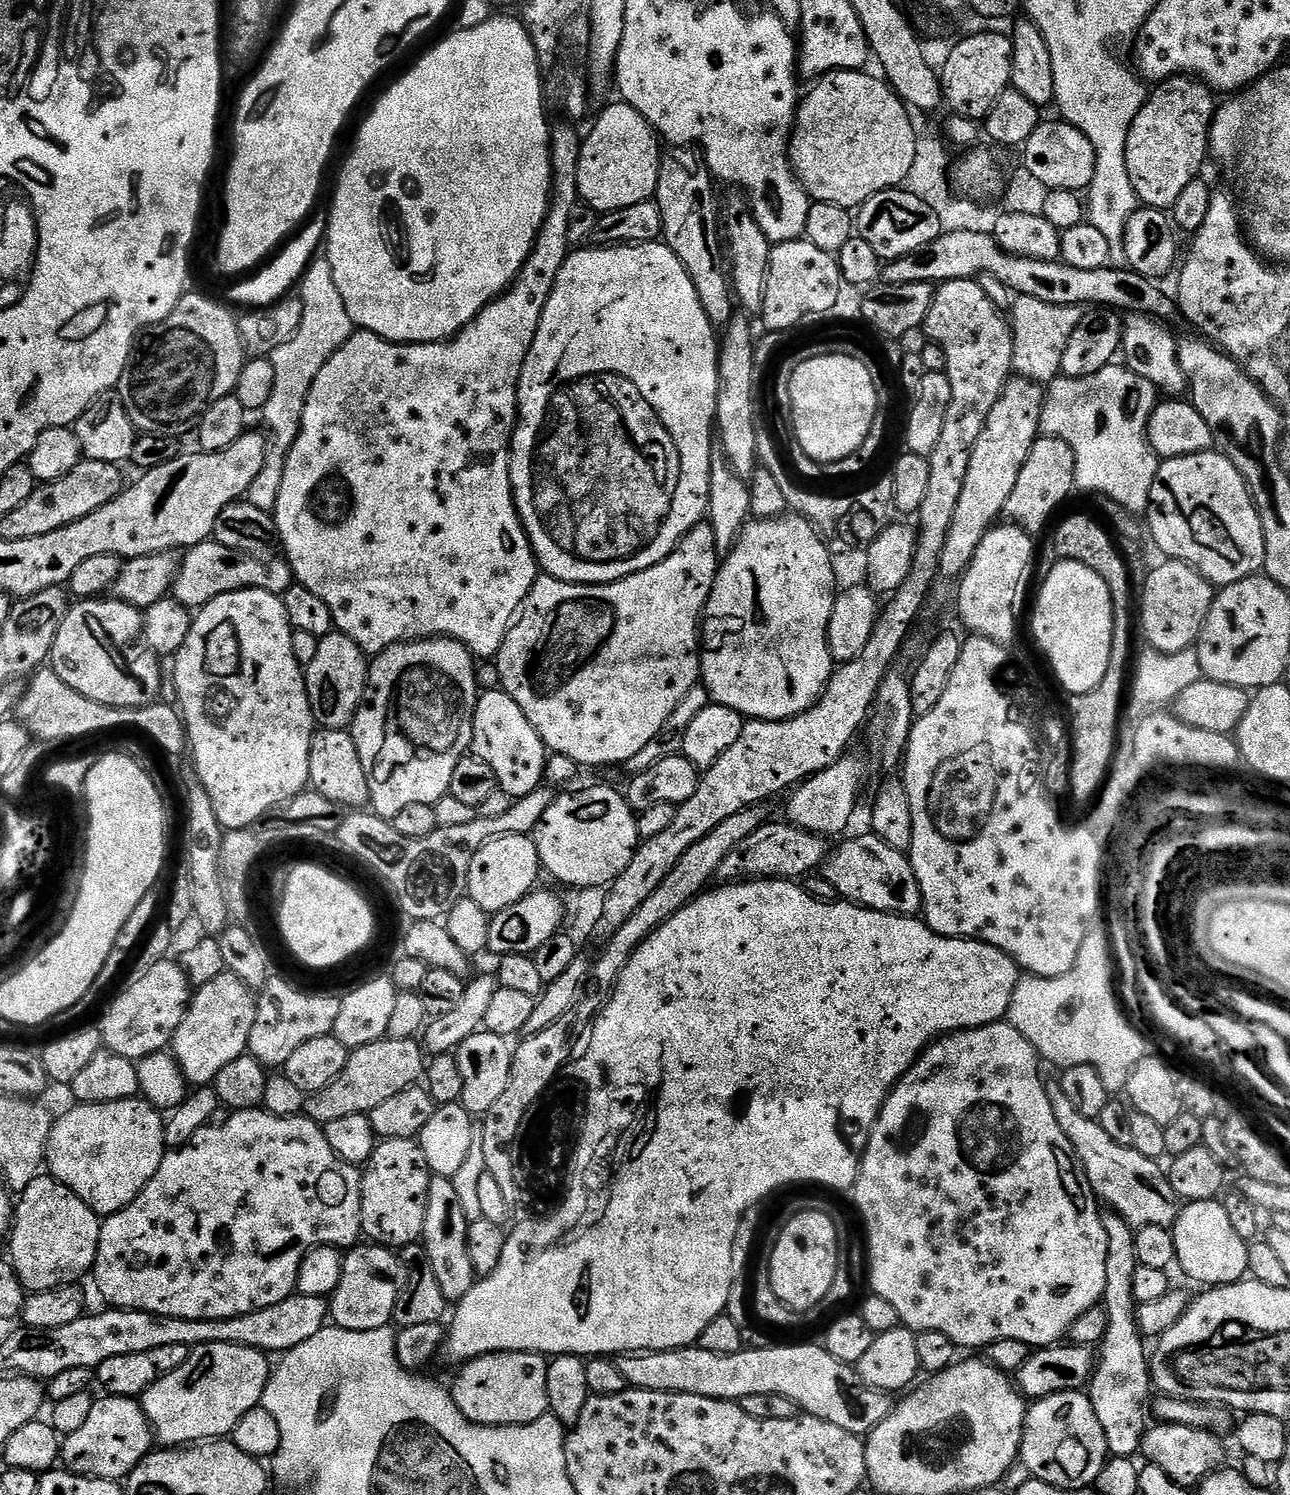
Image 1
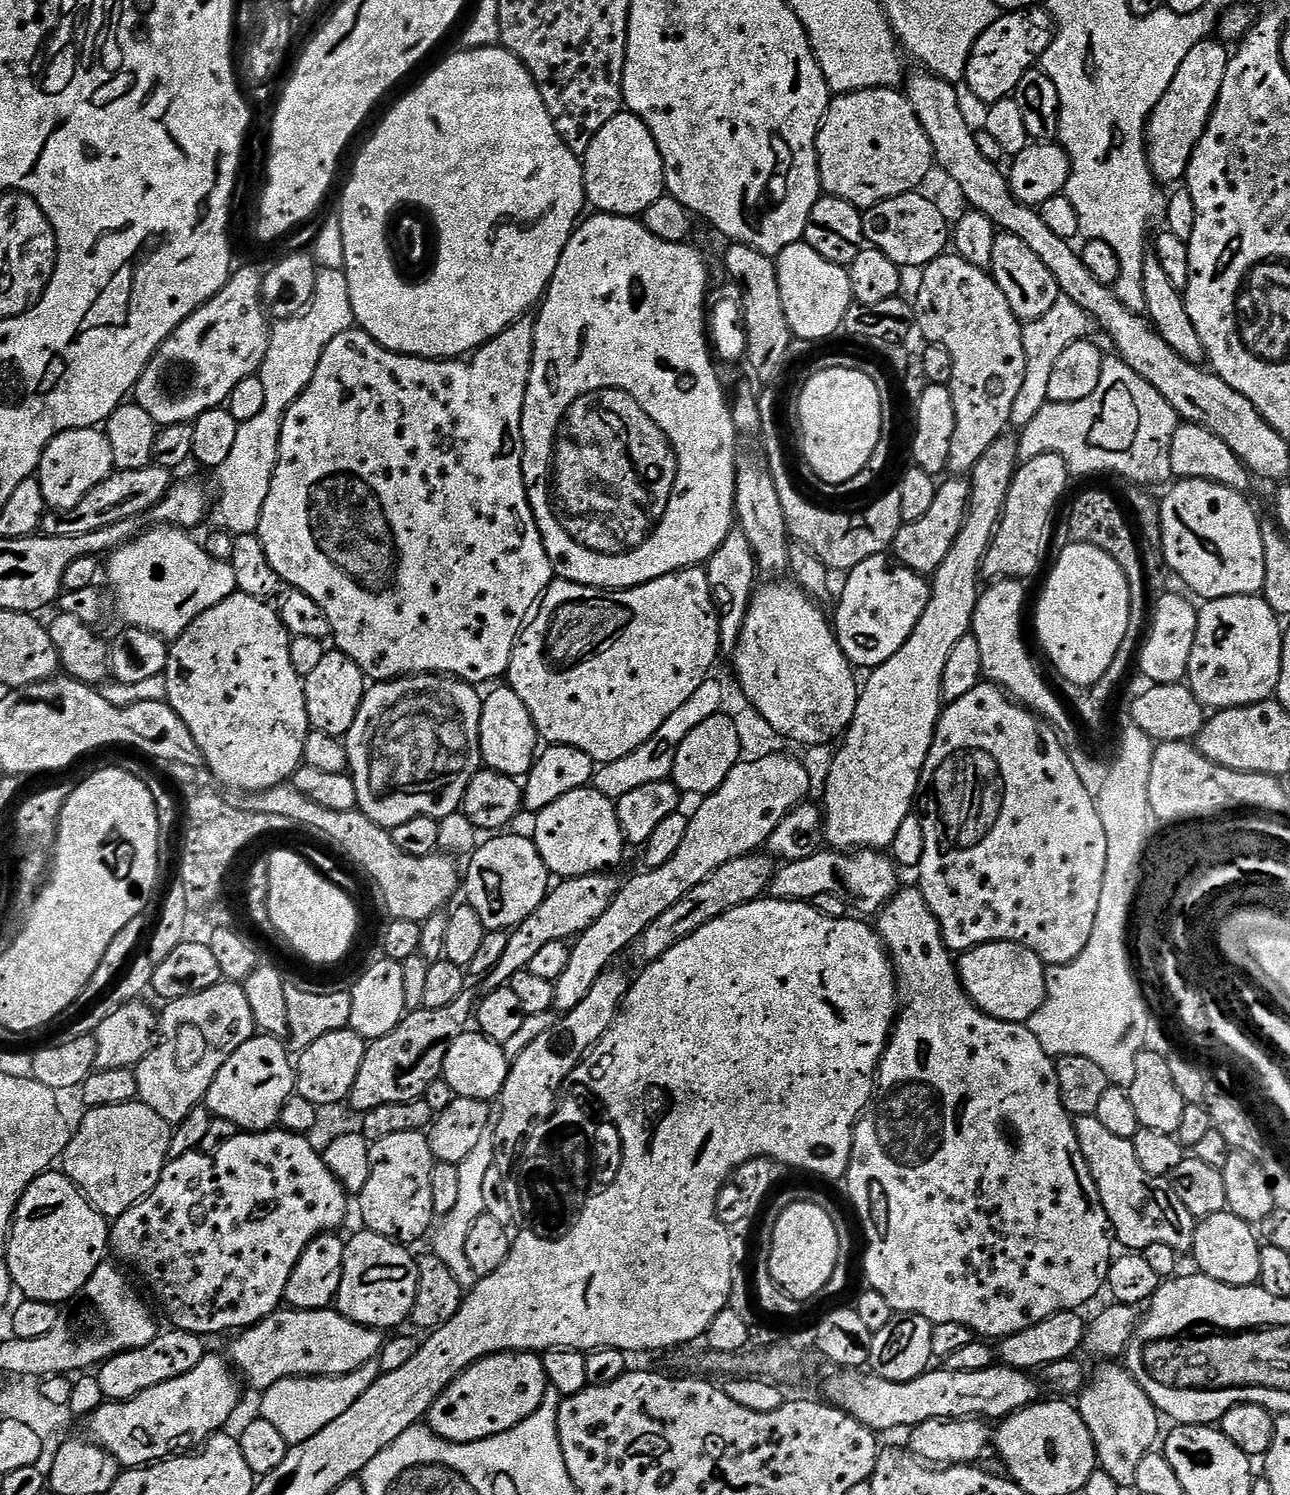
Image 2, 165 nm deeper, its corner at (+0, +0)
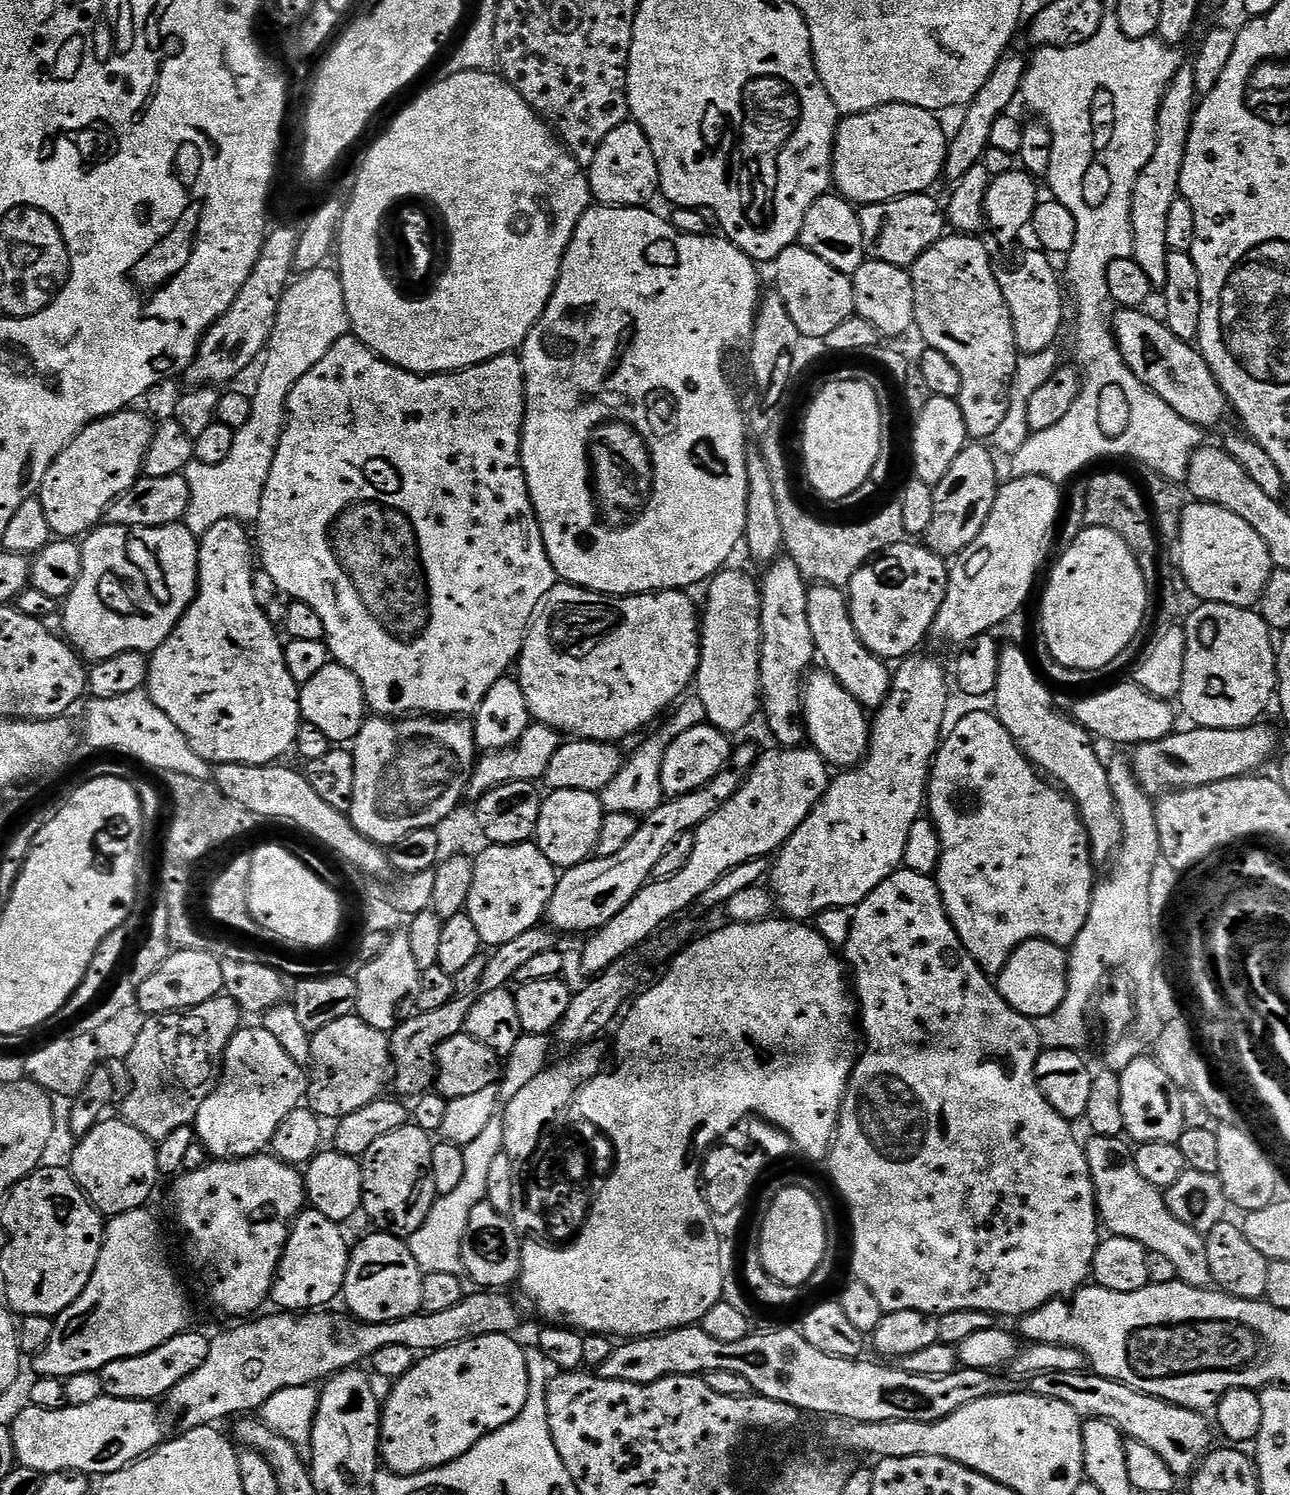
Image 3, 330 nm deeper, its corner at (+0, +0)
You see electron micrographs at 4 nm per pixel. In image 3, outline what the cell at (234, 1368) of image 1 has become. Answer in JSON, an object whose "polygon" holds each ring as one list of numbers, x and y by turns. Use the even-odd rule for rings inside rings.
{"polygon":[[106,1395,90,1402,90,1406,65,1406,58,1410,28,1407,14,1418,10,1431,19,1467,38,1470,42,1474,83,1472,89,1478,103,1478,127,1468,129,1464,135,1464,160,1447,166,1439,161,1409,153,1401,119,1400]]}

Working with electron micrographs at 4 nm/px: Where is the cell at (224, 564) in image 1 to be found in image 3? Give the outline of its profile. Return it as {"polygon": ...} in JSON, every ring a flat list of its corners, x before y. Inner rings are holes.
{"polygon":[[183,522,157,528,131,528,101,523,82,540,82,574,68,599,63,601,64,636,85,661,114,658,123,652,151,654,166,642,184,611,192,605,200,578,198,538]]}

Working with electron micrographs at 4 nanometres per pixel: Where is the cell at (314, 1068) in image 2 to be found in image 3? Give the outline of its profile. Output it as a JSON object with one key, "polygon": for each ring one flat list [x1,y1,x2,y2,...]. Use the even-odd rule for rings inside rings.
{"polygon":[[358,1014,338,1018,330,1026,312,1033,310,1058,306,1065,306,1104,317,1116,338,1122,362,1106,381,1099,384,1075,390,1072,390,1036,374,1030]]}

